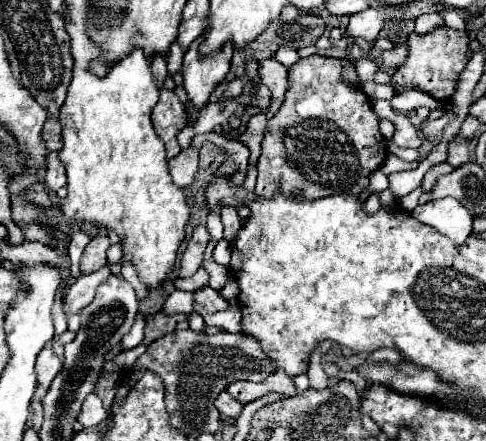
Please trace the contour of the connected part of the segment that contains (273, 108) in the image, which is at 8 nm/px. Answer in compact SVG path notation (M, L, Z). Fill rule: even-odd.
M275 58L263 60L259 64L259 78L271 90L271 106L267 108L267 118L273 118L285 98L287 68L283 64L279 64Z

